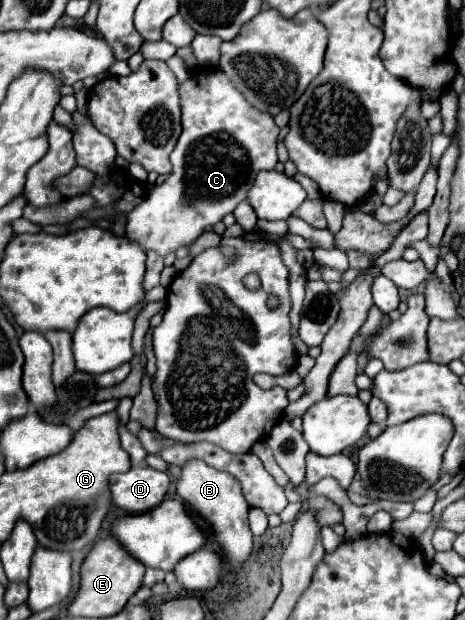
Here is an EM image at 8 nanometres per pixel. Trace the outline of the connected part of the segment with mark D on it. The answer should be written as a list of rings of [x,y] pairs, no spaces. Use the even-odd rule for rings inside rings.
[[[138,464],[128,472],[112,474],[108,488],[114,506],[128,514],[142,514],[156,508],[164,500],[168,484],[170,478],[166,472]]]

